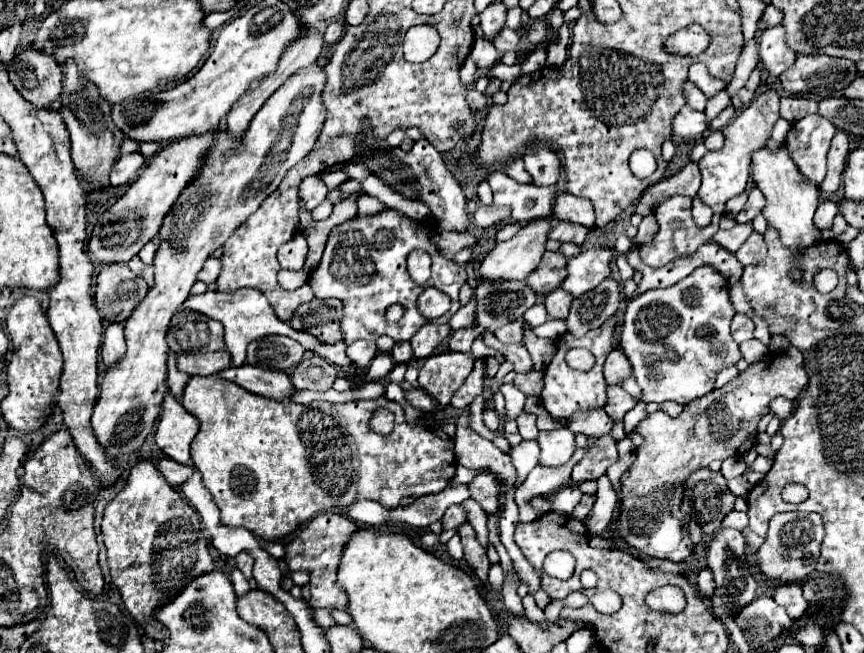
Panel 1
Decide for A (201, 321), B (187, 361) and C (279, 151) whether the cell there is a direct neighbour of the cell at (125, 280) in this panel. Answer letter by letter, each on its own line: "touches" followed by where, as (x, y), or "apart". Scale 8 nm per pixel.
A: apart
B: apart
C: touches (137, 304)

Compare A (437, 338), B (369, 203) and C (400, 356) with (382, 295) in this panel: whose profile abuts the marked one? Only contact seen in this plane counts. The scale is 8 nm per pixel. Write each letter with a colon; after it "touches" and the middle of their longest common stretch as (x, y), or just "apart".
A: touches (425, 324)
B: touches (371, 214)
C: touches (402, 341)

